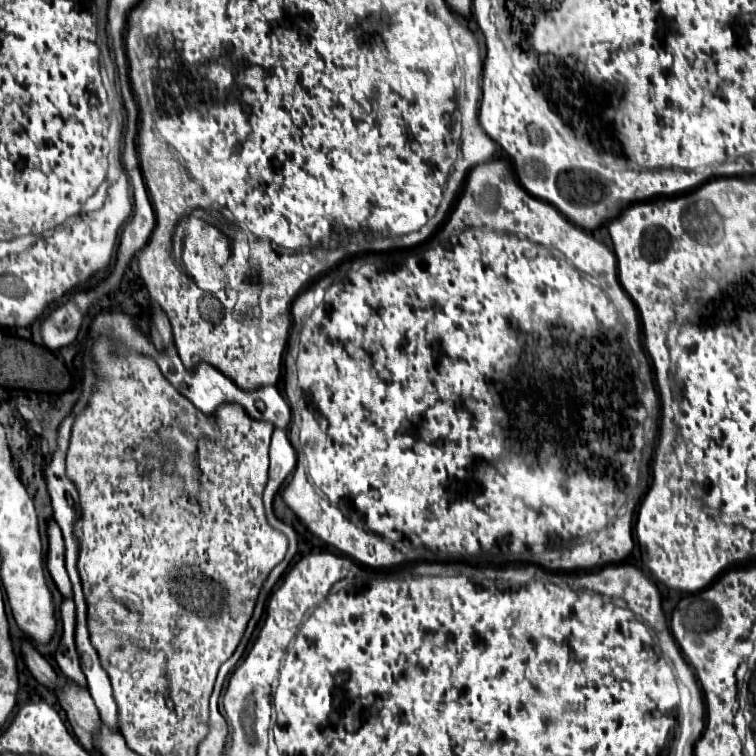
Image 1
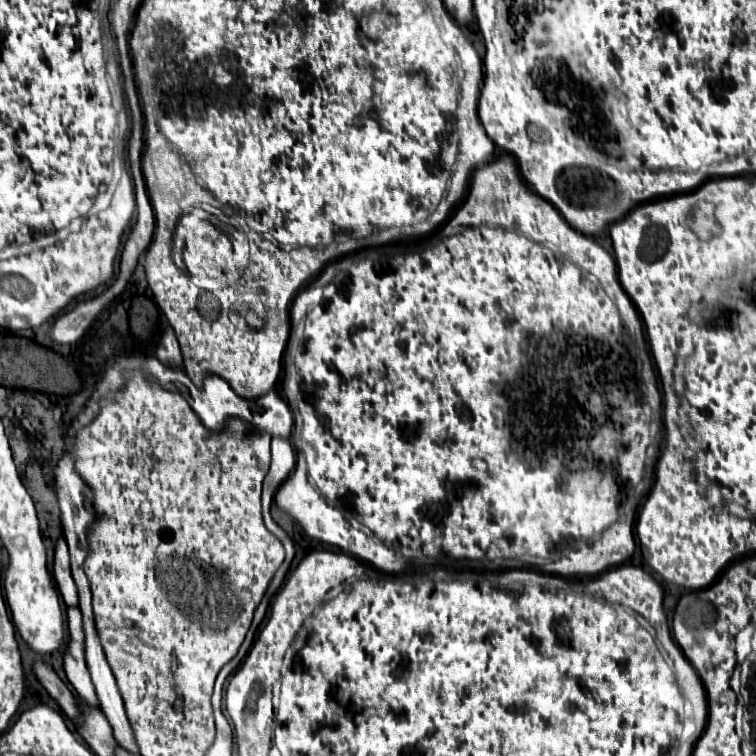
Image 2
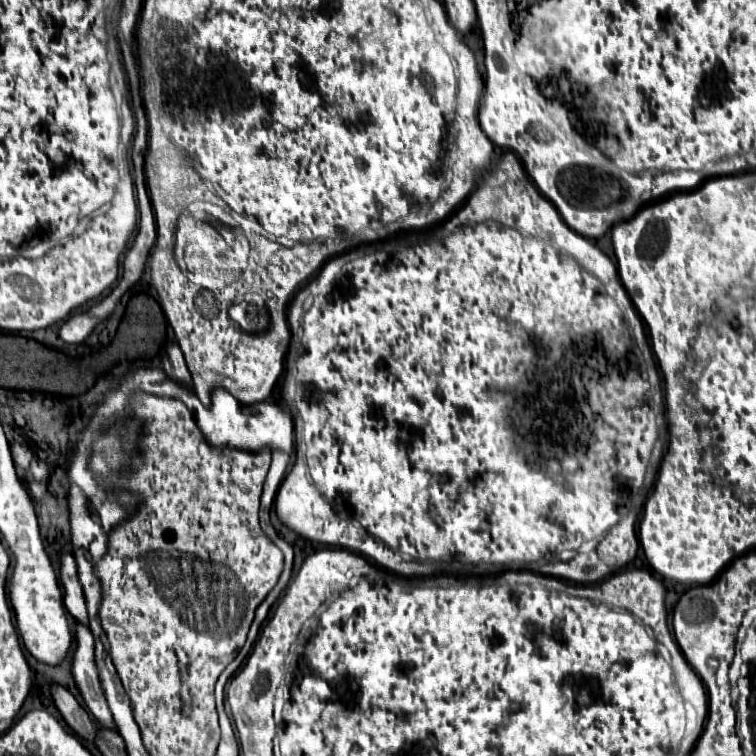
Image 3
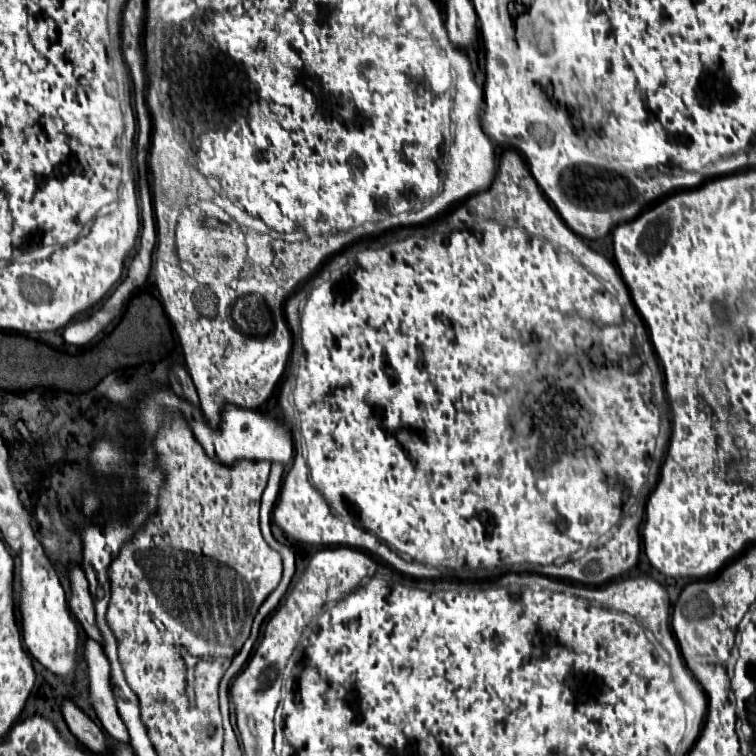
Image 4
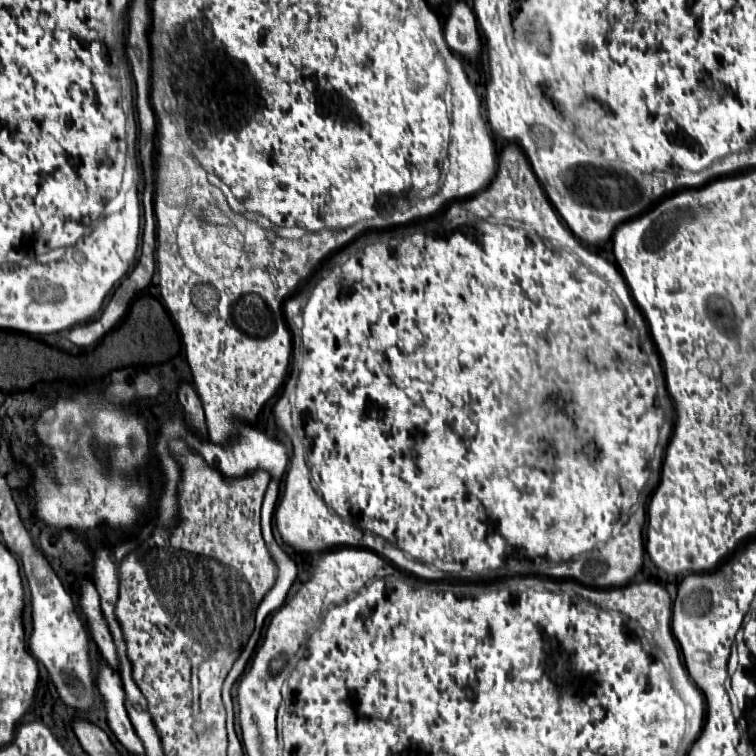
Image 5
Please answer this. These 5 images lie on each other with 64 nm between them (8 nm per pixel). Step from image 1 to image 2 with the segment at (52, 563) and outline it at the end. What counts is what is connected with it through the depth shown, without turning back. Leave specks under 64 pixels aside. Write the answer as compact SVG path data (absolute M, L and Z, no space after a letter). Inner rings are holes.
M62 536L56 540L54 548L54 580L58 584L58 590L66 602L66 606L78 606L78 590L70 574L70 560L68 560L68 548Z

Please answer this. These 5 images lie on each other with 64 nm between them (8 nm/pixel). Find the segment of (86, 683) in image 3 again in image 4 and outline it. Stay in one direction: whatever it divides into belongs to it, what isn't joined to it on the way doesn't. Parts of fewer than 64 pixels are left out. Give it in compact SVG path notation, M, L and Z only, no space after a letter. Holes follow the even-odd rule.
M86 638L84 642L84 672L88 678L88 690L90 690L90 702L92 708L102 722L104 730L120 740L128 742L126 726L122 724L116 706L114 706L114 694L110 690L110 664L100 648L100 644L94 638Z

